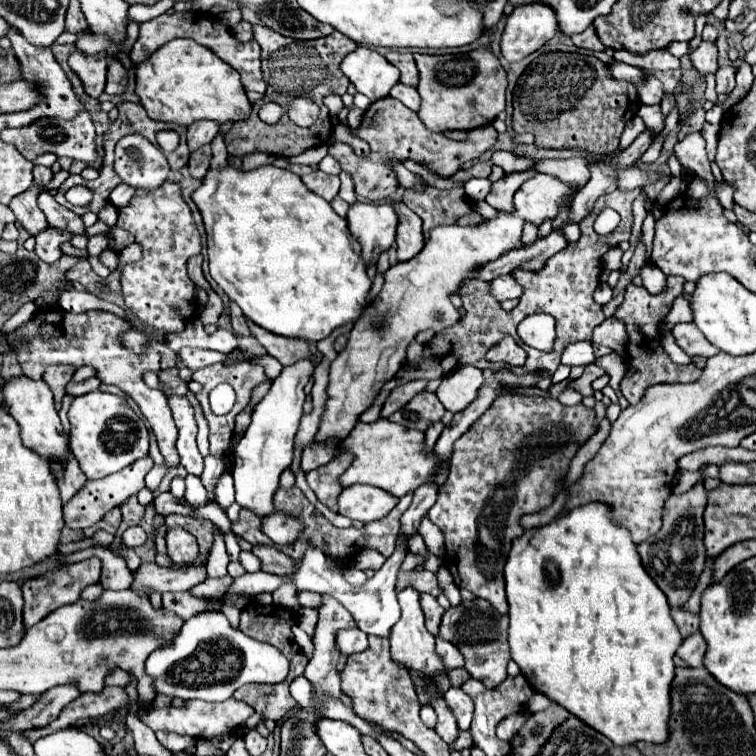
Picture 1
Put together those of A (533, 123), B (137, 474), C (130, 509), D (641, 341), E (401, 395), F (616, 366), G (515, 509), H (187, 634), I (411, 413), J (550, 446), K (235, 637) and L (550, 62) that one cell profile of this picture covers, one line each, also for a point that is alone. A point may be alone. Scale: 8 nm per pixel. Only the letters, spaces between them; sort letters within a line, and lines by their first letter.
A L
B
C
D
E
F
G J
H K
I

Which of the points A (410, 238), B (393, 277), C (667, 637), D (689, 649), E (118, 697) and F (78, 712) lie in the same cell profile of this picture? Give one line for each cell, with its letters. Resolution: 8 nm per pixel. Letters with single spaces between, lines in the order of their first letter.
A
B
C
D
E F

